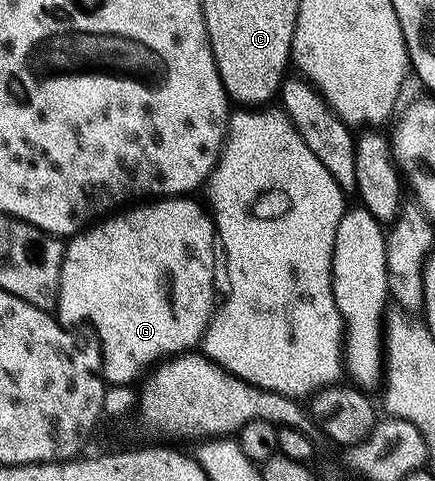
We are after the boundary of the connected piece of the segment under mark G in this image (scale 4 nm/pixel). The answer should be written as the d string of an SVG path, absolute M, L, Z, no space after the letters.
M163 196L158 200L148 201L146 204L132 205L122 212L112 213L110 216L104 217L102 220L96 221L94 224L80 230L78 234L74 235L66 243L63 251L63 263L61 264L59 299L55 305L57 317L68 328L75 328L78 322L88 322L95 329L95 334L99 337L97 342L101 347L103 376L110 385L125 386L134 383L135 377L138 379L144 371L154 367L160 360L170 359L172 356L178 356L190 351L192 348L198 347L202 343L203 333L207 331L207 325L211 323L211 315L217 309L217 297L215 298L217 235L215 233L215 223L208 207L202 201L199 201L200 203L194 202L193 199L194 197L191 196Z

